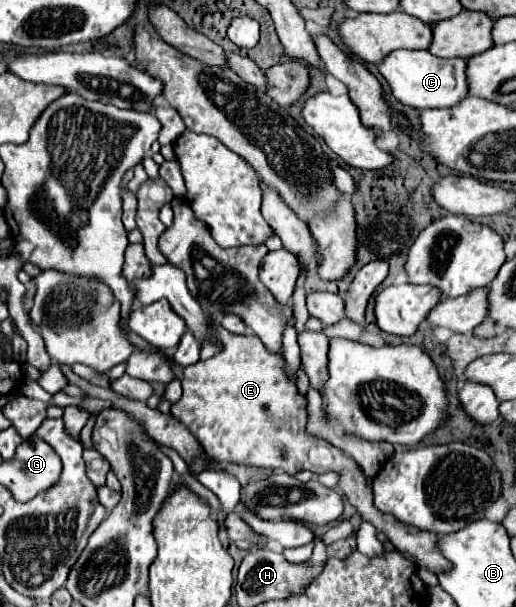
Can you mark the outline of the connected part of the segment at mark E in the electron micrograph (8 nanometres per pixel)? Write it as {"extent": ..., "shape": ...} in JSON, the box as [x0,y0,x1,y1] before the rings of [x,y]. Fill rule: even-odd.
{"extent":[171,318,449,574],"shape":[[[211,318],[211,330],[217,332],[215,338],[223,342],[223,350],[205,362],[183,368],[183,396],[171,406],[171,414],[187,426],[205,452],[221,464],[251,464],[283,470],[291,476],[301,470],[311,470],[313,474],[335,470],[341,476],[339,488],[349,502],[357,508],[363,520],[387,534],[397,550],[409,552],[417,558],[421,568],[427,568],[433,574],[449,570],[449,562],[435,548],[435,534],[415,530],[413,526],[397,522],[389,514],[381,514],[373,506],[373,492],[367,486],[361,468],[347,454],[339,452],[339,448],[305,432],[307,400],[299,394],[297,384],[283,374],[281,356],[271,354],[257,336],[231,334],[215,318]]]}

